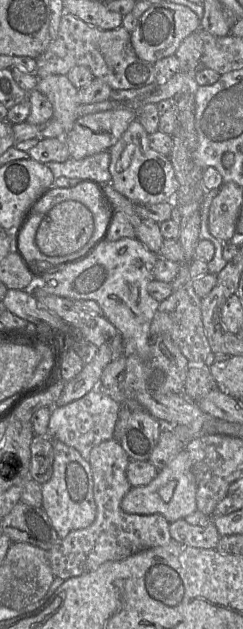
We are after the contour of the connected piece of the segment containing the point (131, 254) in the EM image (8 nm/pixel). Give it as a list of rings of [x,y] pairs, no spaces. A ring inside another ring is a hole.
[[[136,237],[122,238],[117,241],[103,239],[94,249],[83,258],[76,261],[53,266],[53,270],[36,274],[36,285],[47,293],[69,299],[89,299],[96,301],[103,311],[103,316],[110,321],[120,332],[125,347],[124,356],[136,355],[141,360],[148,362],[151,359],[151,332],[152,319],[159,306],[148,292],[149,284],[154,280],[154,266],[159,254],[150,251]]]

